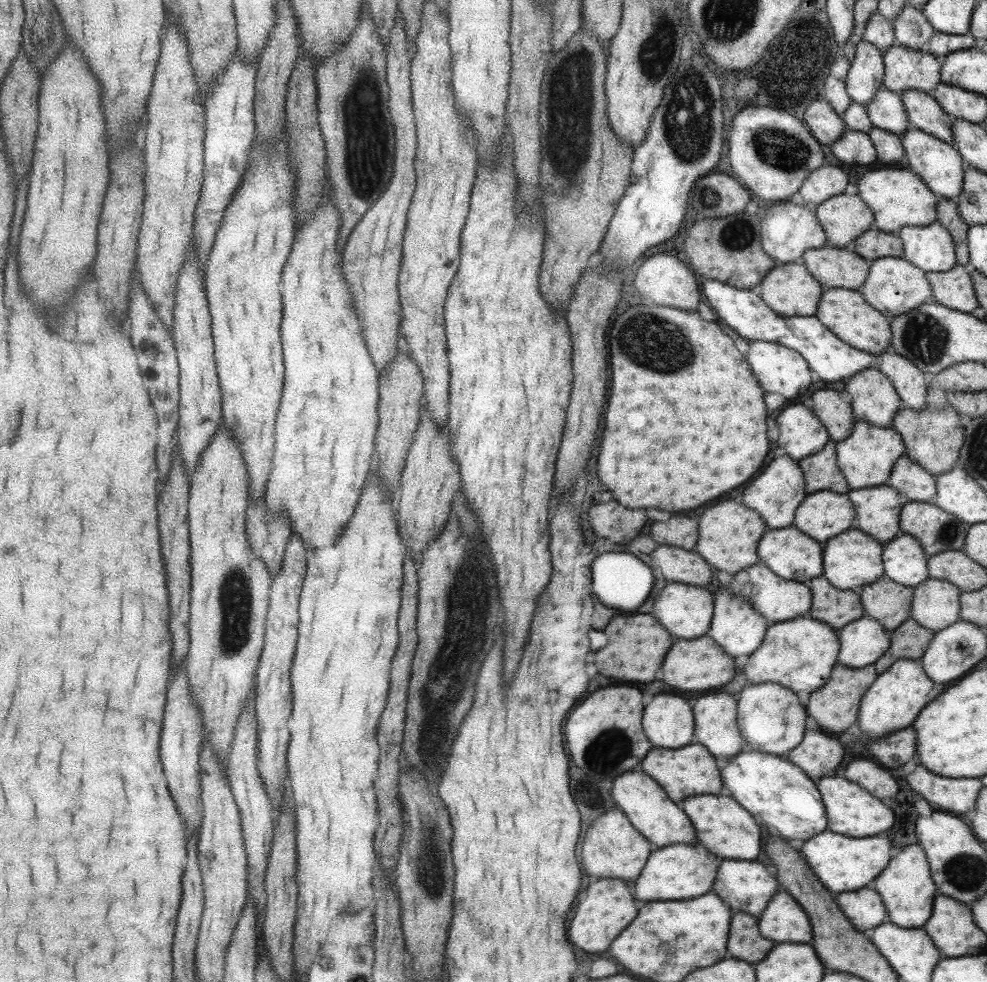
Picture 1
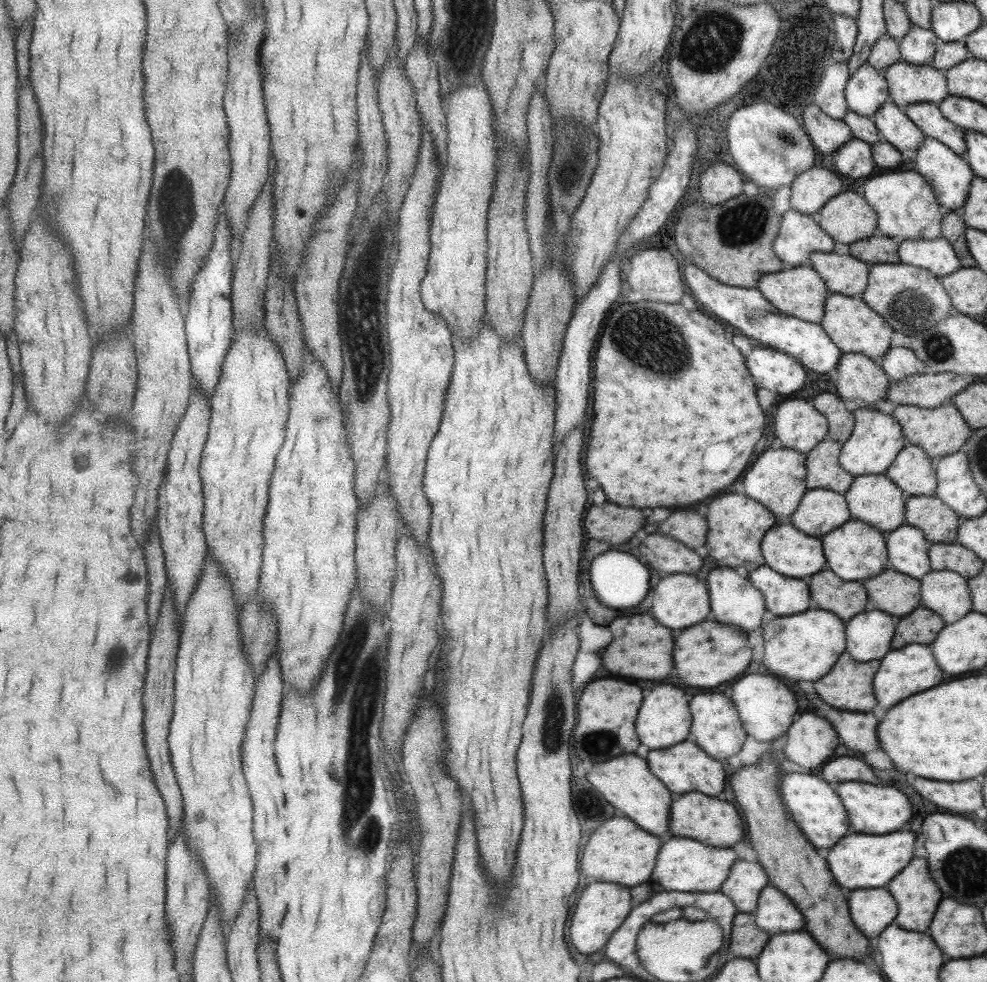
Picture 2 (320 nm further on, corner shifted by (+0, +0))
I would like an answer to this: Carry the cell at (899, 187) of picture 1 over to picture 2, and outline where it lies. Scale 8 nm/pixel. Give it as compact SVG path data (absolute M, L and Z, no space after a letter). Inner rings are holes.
M912 167L907 170L897 170L897 172L885 172L883 174L866 179L867 182L863 183L861 189L863 192L863 199L867 202L867 205L877 215L875 235L881 237L889 237L896 241L902 239L919 240L933 238L939 238L942 236L941 220L943 213L940 212L937 199L933 195L933 190L927 181Z

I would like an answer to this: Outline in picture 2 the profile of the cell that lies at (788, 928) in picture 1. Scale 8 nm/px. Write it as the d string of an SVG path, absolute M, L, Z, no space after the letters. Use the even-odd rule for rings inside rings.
M771 884L759 891L753 915L755 924L770 935L804 928L804 916L799 909Z

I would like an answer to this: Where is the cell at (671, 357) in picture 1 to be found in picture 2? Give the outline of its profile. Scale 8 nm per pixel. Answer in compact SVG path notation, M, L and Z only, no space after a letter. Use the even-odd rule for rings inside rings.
M640 300L635 303L618 302L605 324L603 332L597 340L595 358L593 358L593 422L589 432L589 442L585 448L585 468L591 478L597 480L607 500L619 506L633 508L655 508L655 506L687 506L699 502L707 496L715 496L719 490L729 486L747 466L747 460L761 438L763 428L763 412L755 400L755 384L745 368L745 360L739 350L731 344L731 332L727 332L721 324L711 320L701 312L689 312L681 304L665 304L664 302L649 302Z

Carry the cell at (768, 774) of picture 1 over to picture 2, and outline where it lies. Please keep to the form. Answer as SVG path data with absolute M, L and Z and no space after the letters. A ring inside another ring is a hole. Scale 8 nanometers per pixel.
M794 768L787 772L783 771L780 776L779 790L783 804L796 826L820 852L823 848L831 848L835 842L839 842L839 838L843 838L849 832L849 822L847 822L843 804L835 794L835 790L823 779L813 776L811 772L800 773Z

